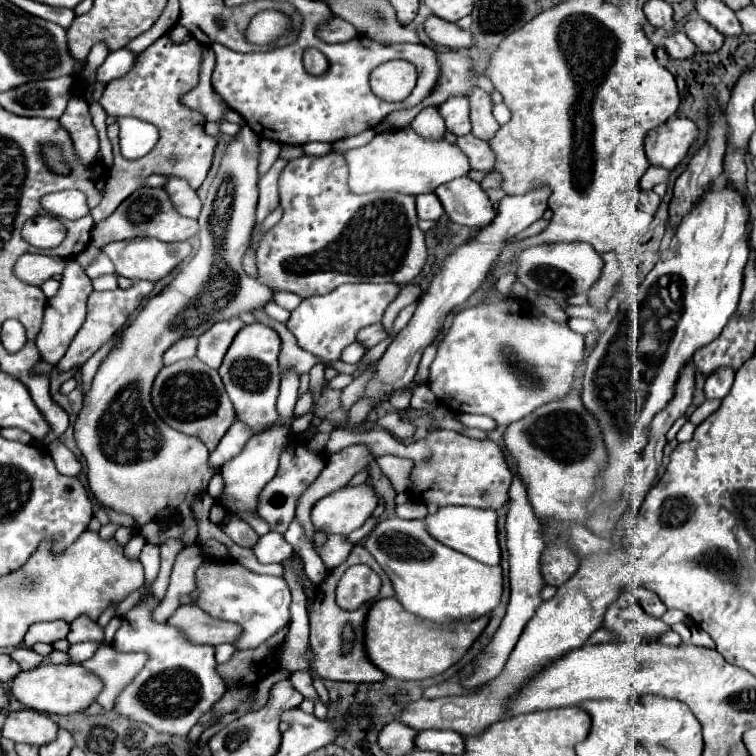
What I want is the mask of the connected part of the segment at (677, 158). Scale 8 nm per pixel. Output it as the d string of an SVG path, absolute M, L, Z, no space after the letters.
M670 118L660 128L648 132L644 150L650 166L672 170L688 154L688 148L696 142L698 128L686 118Z

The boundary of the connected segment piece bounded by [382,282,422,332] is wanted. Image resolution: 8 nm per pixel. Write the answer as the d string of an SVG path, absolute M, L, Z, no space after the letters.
M410 282L410 284L402 286L398 298L388 306L388 310L384 312L384 318L382 318L382 324L384 324L384 328L388 328L388 332L392 330L392 322L394 322L394 318L396 318L396 314L398 314L404 306L416 302L416 300L420 298L420 294L422 294L422 290L420 290L418 284L412 284L412 282Z

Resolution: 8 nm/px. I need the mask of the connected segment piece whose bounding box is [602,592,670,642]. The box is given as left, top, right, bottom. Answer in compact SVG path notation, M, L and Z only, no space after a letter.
M630 592L610 604L602 628L612 632L618 642L656 642L670 630L662 620L648 616Z

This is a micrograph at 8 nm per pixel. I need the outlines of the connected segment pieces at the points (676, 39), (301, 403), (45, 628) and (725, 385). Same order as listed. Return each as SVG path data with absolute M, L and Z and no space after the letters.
M674 32L674 34L666 36L664 48L666 48L668 56L676 58L676 60L684 60L688 56L694 56L694 44L688 40L688 36L684 32Z
M306 392L306 394L302 394L300 398L298 398L298 402L296 402L296 416L302 416L302 414L306 414L306 412L310 412L310 408L312 408L312 392Z
M58 620L58 622L40 622L40 624L34 624L28 630L28 634L24 638L24 644L28 648L32 648L38 642L54 644L56 640L66 638L66 634L68 634L68 624L64 624L62 620Z
M720 368L706 380L706 398L724 398L734 382L734 370Z

